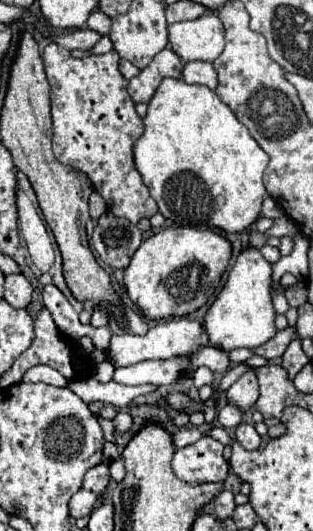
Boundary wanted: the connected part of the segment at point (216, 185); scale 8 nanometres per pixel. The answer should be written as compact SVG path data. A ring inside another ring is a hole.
M165 78L149 102L149 110L143 122L145 132L133 148L135 166L165 218L179 226L219 228L223 232L243 232L253 222L257 222L261 216L261 202L265 198L263 170L267 168L269 156L259 148L247 128L213 90L207 86Z

